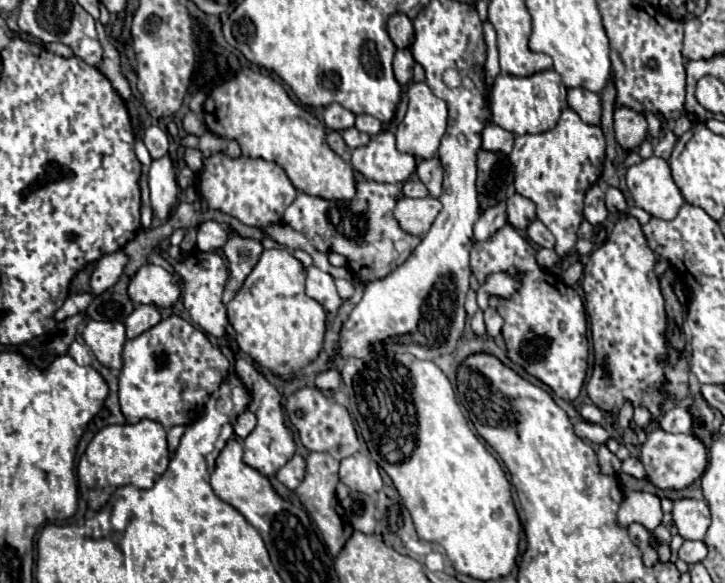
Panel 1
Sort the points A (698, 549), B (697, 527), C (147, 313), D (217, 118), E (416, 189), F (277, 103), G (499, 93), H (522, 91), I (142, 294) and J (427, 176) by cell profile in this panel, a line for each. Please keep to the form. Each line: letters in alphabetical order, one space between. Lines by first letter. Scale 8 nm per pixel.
A
B
C
D F
E
G H
I
J

